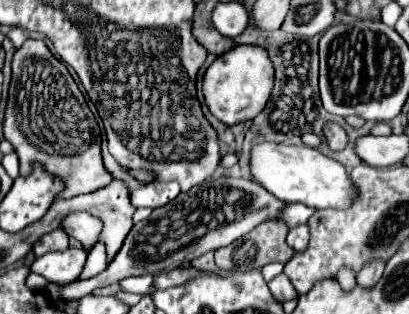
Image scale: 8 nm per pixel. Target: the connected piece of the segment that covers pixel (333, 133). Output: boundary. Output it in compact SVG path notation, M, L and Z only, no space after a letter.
M329 122L329 124L325 126L325 140L327 140L327 144L329 144L331 150L341 150L341 148L345 148L347 142L349 142L345 130L343 130L339 124L333 124L333 122Z

